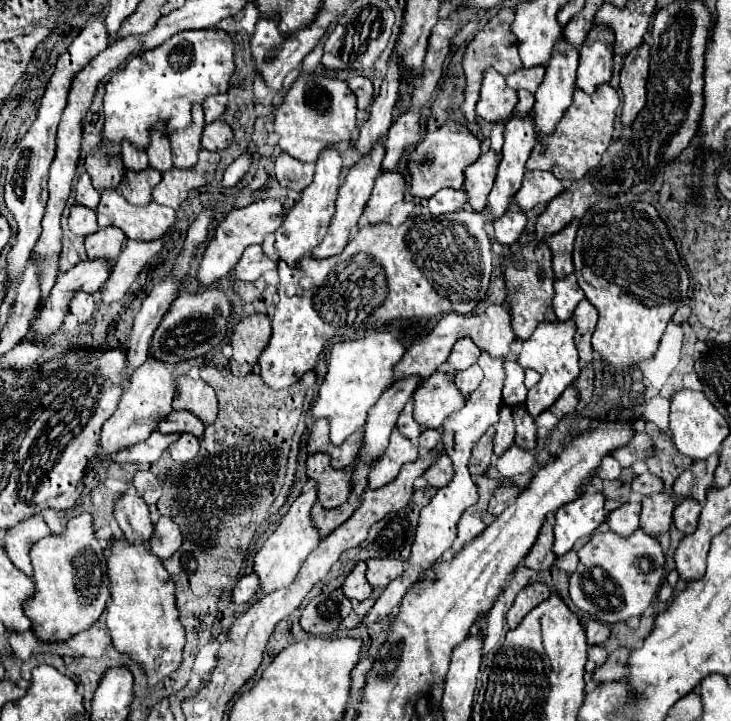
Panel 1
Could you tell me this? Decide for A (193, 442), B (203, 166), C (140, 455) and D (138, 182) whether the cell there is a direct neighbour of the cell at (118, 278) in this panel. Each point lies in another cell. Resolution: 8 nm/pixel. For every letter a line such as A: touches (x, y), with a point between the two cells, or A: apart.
A: apart
B: apart
C: apart
D: apart

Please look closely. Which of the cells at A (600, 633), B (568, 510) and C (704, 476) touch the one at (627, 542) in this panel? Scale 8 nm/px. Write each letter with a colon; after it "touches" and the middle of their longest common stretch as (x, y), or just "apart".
A: touches (599, 620)
B: touches (585, 539)
C: apart

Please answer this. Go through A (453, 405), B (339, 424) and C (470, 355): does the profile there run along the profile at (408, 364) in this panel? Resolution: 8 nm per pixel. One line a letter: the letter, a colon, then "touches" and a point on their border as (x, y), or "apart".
A: touches (429, 376)
B: touches (395, 363)
C: touches (461, 337)

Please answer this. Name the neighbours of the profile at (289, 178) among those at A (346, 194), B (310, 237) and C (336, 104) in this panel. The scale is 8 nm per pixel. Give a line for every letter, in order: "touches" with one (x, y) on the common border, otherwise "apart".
A: apart
B: touches (311, 179)
C: touches (295, 157)

